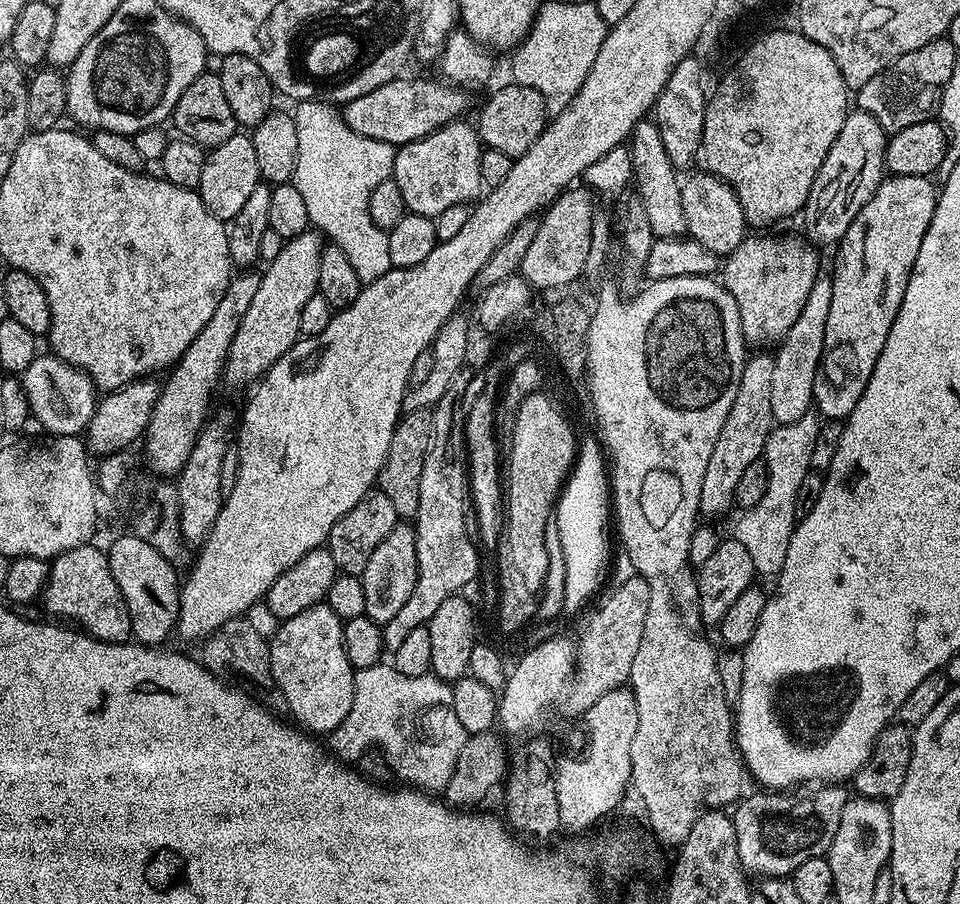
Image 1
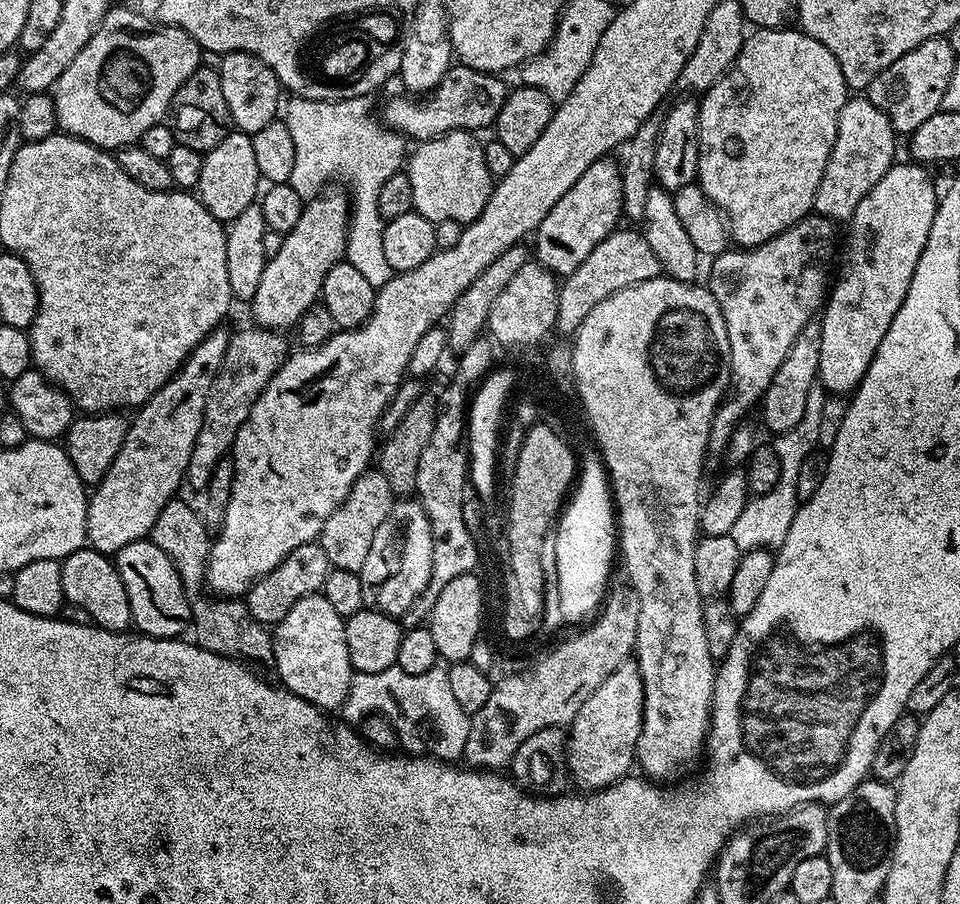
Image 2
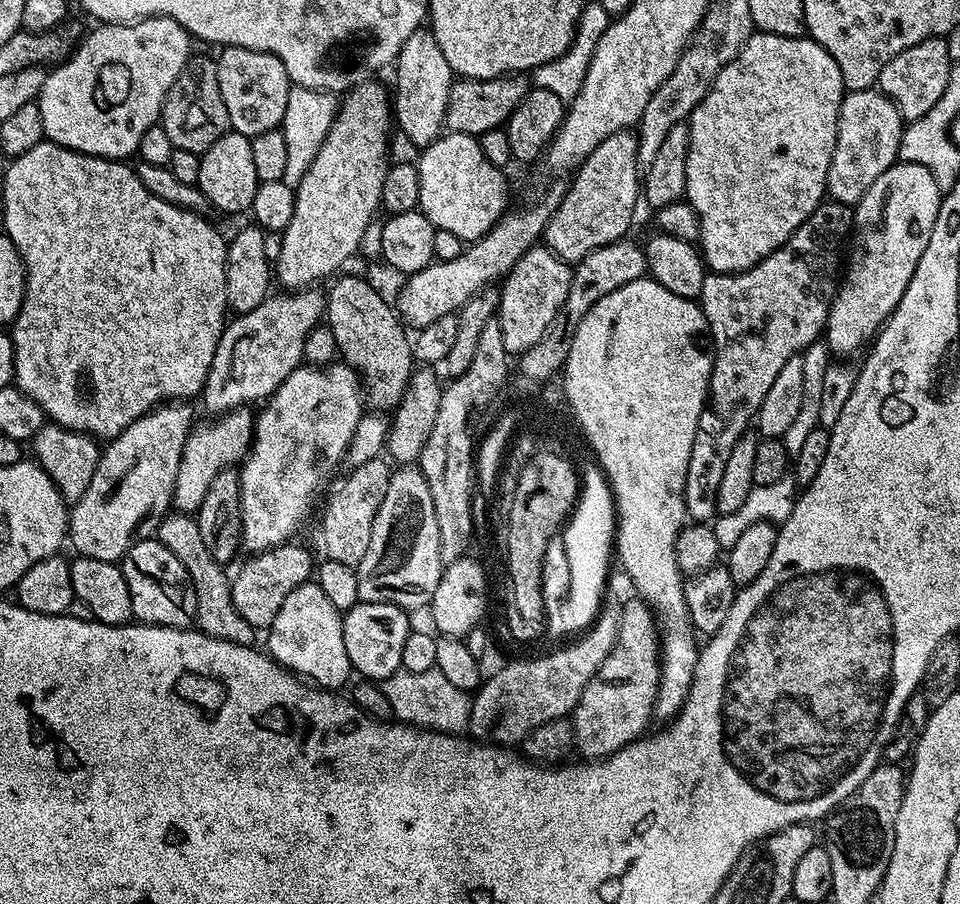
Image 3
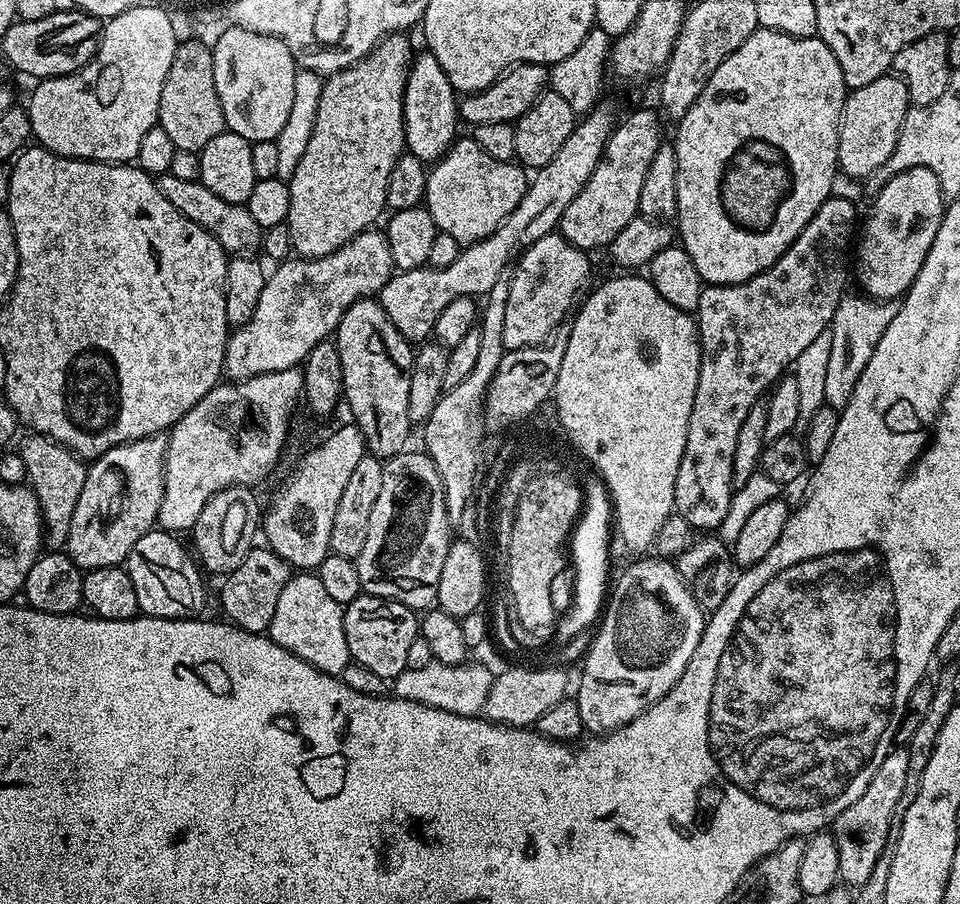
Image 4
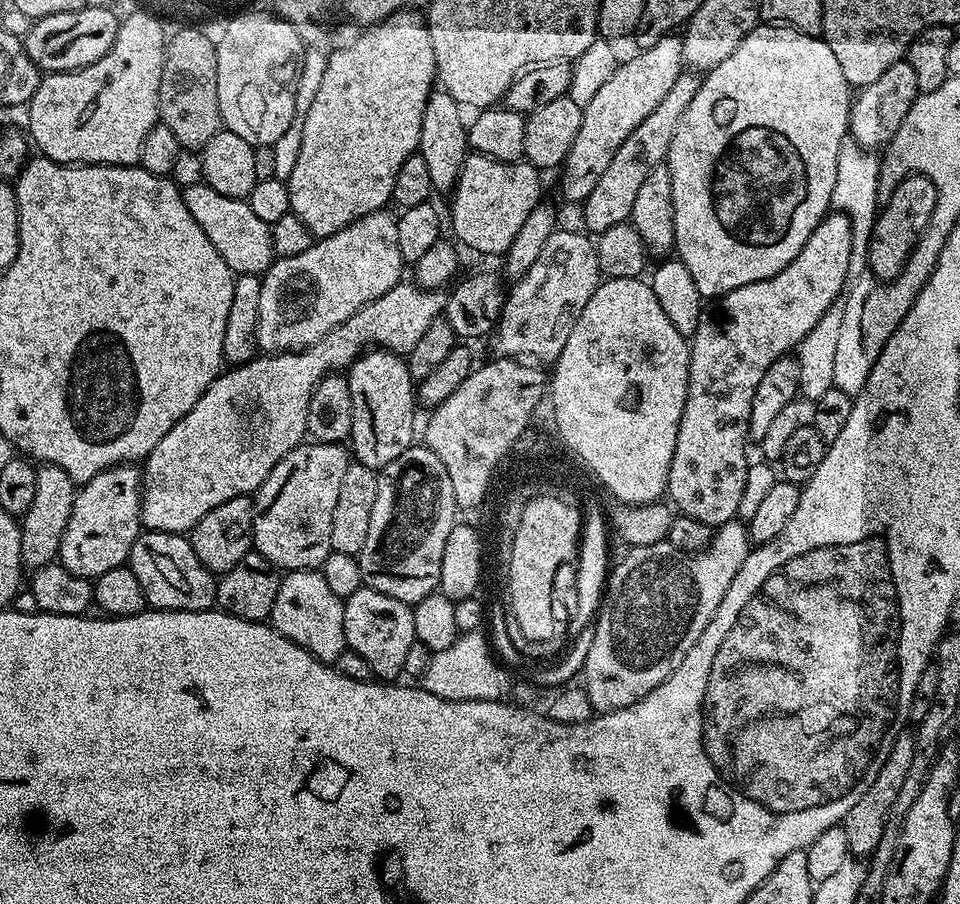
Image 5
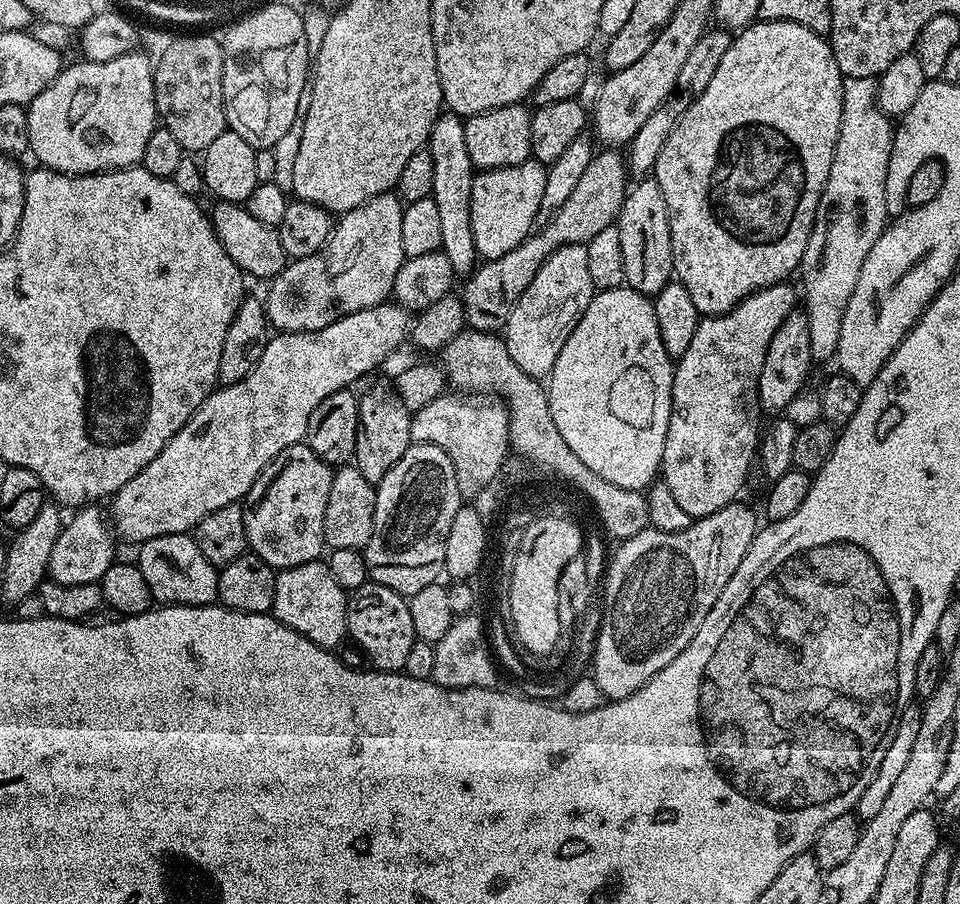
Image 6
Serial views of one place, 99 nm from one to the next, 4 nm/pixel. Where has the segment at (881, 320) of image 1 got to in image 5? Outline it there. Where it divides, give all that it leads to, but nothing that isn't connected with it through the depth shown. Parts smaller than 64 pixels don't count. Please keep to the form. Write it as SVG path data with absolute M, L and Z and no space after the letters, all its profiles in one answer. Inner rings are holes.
M907 176L896 187L894 194L883 201L879 209L876 225L872 227L872 240L868 243L867 271L877 280L895 280L902 266L908 261L913 246L918 242L920 233L926 230L930 218L934 214L936 187L928 176Z

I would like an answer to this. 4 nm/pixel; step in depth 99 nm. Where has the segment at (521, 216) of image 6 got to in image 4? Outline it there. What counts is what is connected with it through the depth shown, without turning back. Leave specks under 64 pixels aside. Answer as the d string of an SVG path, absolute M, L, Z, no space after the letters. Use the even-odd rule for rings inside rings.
M460 138L449 146L443 158L428 168L424 204L430 218L434 218L437 232L450 234L462 246L477 244L506 222L518 202L522 202L529 179L529 173L519 163L498 162L476 140Z

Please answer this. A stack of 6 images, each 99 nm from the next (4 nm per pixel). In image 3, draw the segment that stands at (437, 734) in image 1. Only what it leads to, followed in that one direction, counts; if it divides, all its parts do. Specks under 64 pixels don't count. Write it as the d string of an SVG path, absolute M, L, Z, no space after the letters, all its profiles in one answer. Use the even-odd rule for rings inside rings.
M435 668L422 670L422 674L395 672L383 685L390 706L394 706L394 717L397 721L433 732L450 732L460 734L468 727L472 701L469 693L458 690L446 677Z

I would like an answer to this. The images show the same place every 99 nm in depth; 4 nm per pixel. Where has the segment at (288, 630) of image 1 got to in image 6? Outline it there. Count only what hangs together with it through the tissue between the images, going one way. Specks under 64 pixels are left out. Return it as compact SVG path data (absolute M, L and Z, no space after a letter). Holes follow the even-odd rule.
M323 559L311 560L277 571L271 615L290 626L290 630L298 630L298 634L310 638L310 642L336 650L348 636L348 597L349 593L330 574L327 563Z

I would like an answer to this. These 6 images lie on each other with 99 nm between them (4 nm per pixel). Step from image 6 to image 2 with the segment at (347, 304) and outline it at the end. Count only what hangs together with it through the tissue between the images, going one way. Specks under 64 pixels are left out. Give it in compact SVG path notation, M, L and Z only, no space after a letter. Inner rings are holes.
M259 326L251 327L244 328L241 332L238 332L238 330L233 331L230 346L226 346L226 354L222 366L218 370L218 378L214 378L214 386L210 386L210 394L206 398L202 430L198 430L198 438L194 442L194 450L190 454L188 475L186 477L187 487L200 488L200 490L207 489L212 477L212 471L216 469L220 460L229 455L234 438L238 434L242 422L246 422L254 402L264 393L270 378L274 378L274 374L280 369L281 364L289 355L290 347L288 348L287 342L280 337L283 335L279 331L265 330Z

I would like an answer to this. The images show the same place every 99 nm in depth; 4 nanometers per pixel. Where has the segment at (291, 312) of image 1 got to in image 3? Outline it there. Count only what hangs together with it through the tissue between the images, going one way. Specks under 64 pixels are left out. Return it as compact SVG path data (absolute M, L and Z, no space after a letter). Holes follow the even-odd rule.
M357 83L339 101L334 122L318 154L314 154L314 162L310 162L306 174L302 174L302 182L295 189L294 218L290 218L290 226L286 226L282 233L282 254L275 261L274 276L279 283L281 280L285 284L285 289L304 290L315 285L312 284L315 280L327 281L343 269L340 267L352 255L360 252L362 234L366 234L366 230L377 219L376 212L381 211L382 182L386 182L390 167L388 135L392 128L394 132L394 104L389 89L387 92L382 85Z

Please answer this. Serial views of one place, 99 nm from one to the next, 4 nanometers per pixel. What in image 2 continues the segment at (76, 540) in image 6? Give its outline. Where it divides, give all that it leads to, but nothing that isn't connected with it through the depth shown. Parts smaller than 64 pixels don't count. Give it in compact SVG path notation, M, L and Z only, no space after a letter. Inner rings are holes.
M214 328L205 340L198 342L196 349L184 359L184 365L145 404L140 405L131 417L122 448L118 450L114 462L106 470L99 484L91 489L88 497L87 543L95 552L115 554L122 550L122 546L130 546L130 542L145 539L151 533L154 522L158 522L158 514L162 514L165 506L179 493L176 491L179 490L180 484L182 488L185 483L190 454L194 450L198 430L202 430L206 398L210 394L210 386L214 386L214 378L218 378L226 346L230 346L232 332L226 328Z

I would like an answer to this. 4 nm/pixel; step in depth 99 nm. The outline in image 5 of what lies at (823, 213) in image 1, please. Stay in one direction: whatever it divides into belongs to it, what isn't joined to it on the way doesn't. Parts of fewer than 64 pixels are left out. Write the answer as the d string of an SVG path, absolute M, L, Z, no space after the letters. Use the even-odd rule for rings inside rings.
M908 59L894 62L875 82L870 82L855 93L848 119L850 139L861 148L883 149L892 141L898 126L902 126L902 118L906 118L906 113L909 112L910 106L914 106L919 95L920 87Z

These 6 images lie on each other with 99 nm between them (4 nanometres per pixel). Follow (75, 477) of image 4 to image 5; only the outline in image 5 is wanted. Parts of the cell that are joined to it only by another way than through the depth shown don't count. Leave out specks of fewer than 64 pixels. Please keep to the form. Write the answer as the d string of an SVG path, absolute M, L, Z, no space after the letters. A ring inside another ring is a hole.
M41 463L36 468L34 502L30 502L30 510L26 510L20 520L20 563L25 569L41 568L59 557L62 534L66 534L66 522L70 522L70 510L74 510L77 491L77 485L58 465Z

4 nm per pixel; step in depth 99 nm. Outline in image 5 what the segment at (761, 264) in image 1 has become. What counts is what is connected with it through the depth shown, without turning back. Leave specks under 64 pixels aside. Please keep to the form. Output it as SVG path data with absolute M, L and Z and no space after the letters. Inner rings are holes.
M829 211L807 239L794 262L790 262L790 265L770 279L728 292L713 303L716 305L709 312L708 309L701 311L698 330L690 340L686 402L678 426L678 442L674 442L674 458L670 462L666 489L667 499L674 505L677 513L709 526L719 526L739 517L742 490L750 484L748 452L744 447L749 447L750 444L748 423L750 402L754 402L754 390L758 390L762 374L770 370L777 358L789 355L800 340L806 338L810 330L814 330L818 318L822 318L822 314L826 314L826 310L841 299L850 280L848 271L851 253L850 222L841 212Z

